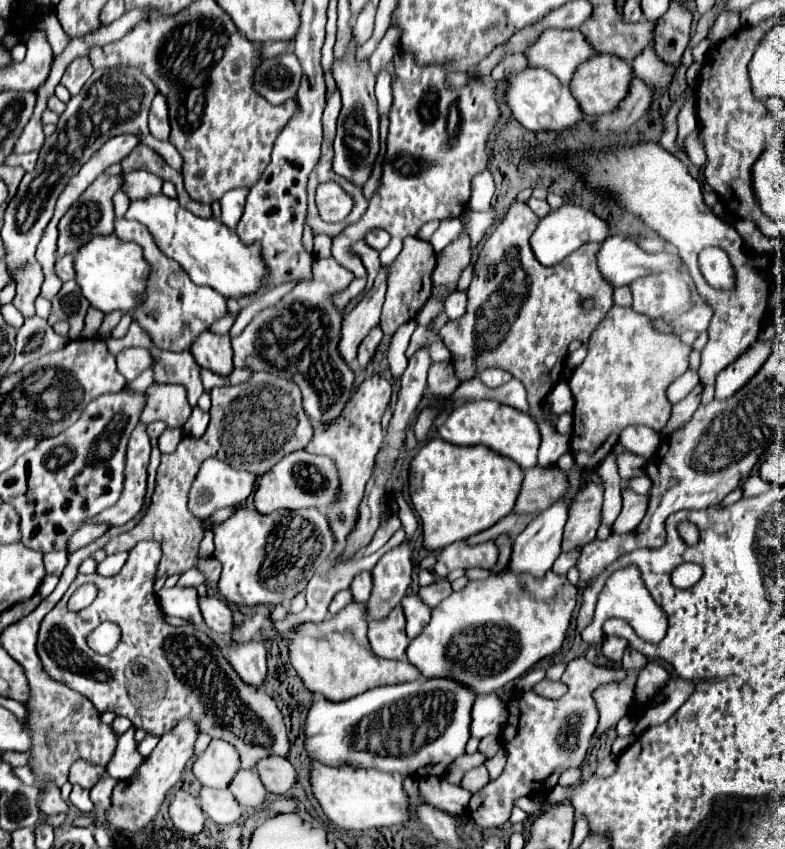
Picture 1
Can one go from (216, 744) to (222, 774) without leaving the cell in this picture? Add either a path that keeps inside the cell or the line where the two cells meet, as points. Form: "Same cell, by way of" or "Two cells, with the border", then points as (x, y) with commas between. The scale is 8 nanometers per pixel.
Same cell, by way of (218, 759)

